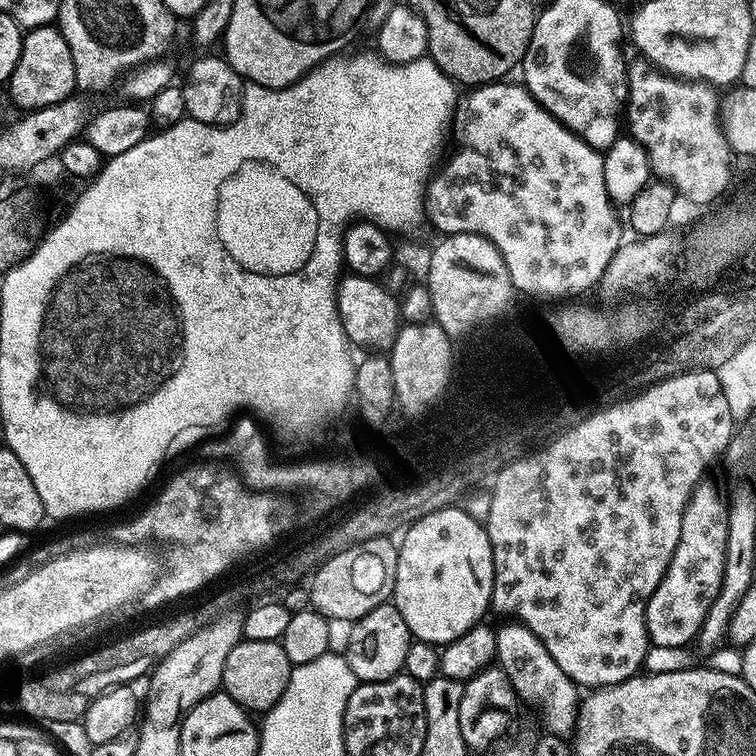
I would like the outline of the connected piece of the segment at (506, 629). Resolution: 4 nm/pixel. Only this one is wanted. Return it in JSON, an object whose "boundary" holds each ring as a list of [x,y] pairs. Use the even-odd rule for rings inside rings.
{"boundary":[[[504,622],[496,628],[496,658],[495,663],[510,678],[510,686],[514,686],[517,697],[524,700],[530,707],[536,708],[540,720],[544,723],[543,731],[561,738],[567,737],[575,729],[578,709],[582,703],[578,685],[568,677],[550,658],[546,646],[533,634],[525,624],[519,622]]]}

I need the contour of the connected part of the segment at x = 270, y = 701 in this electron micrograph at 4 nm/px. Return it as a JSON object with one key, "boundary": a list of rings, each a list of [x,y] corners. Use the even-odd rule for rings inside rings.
{"boundary":[[[240,638],[219,665],[220,683],[223,692],[234,698],[234,702],[241,704],[245,712],[267,714],[282,698],[290,682],[293,667],[290,658],[286,658],[286,650],[282,650],[279,640],[254,642]]]}

